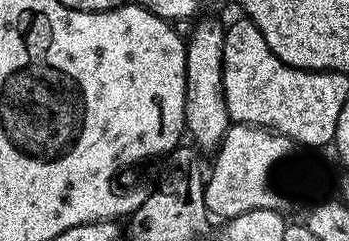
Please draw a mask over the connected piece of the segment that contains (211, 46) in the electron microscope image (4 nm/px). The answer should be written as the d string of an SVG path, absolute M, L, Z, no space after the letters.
M203 17L185 41L185 128L199 148L216 151L231 124L223 91L225 25L213 17Z

